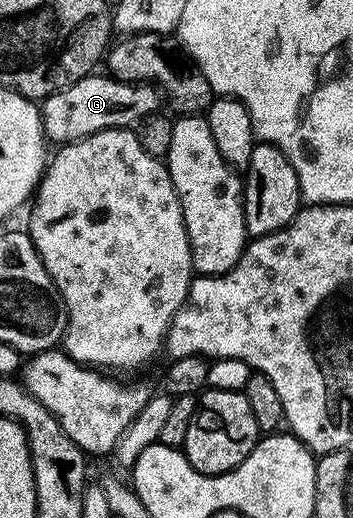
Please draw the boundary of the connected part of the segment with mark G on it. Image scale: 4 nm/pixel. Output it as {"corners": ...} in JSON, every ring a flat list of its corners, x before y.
{"corners":[[88,75,53,95,44,97,41,102,43,135,48,142,62,147,71,141,80,141,97,131,125,129,134,126,143,117,156,112,161,105,161,97,155,86,130,81,117,81,110,75,95,77]]}

